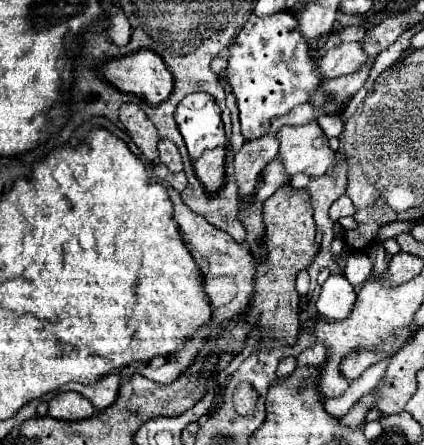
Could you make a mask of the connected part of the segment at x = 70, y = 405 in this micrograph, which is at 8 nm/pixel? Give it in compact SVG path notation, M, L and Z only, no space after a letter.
M74 391L58 393L48 405L48 415L52 415L54 419L88 419L92 411L92 403Z

